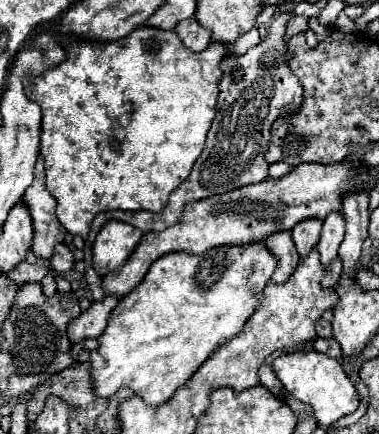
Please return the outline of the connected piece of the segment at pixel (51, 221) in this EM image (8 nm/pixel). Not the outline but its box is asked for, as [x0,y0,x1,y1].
[23,156,67,258]

